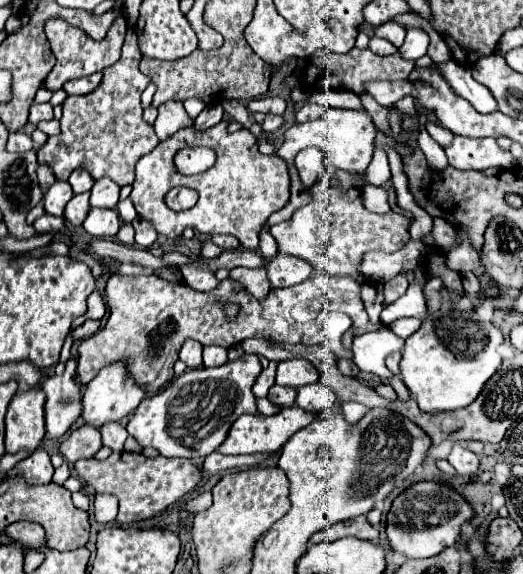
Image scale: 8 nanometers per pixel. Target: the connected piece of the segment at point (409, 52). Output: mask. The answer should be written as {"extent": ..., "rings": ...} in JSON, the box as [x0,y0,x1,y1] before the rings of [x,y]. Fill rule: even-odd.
{"extent":[398,28,428,60],"rings":[[[410,28],[406,34],[404,44],[398,48],[398,52],[404,56],[404,60],[416,60],[426,54],[428,48],[428,36],[420,28]]]}

